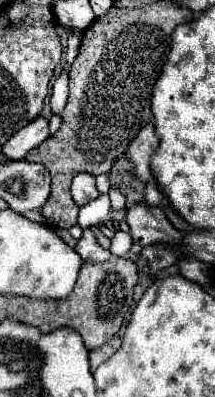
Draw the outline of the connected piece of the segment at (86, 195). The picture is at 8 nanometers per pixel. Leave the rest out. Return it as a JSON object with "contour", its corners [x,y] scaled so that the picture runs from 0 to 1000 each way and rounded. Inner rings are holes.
{"contour":[[[363,436],[344,451],[335,451],[335,501],[363,521],[400,516],[409,506],[447,501],[465,486],[447,476],[447,456],[437,456],[437,441],[419,436]]]}

